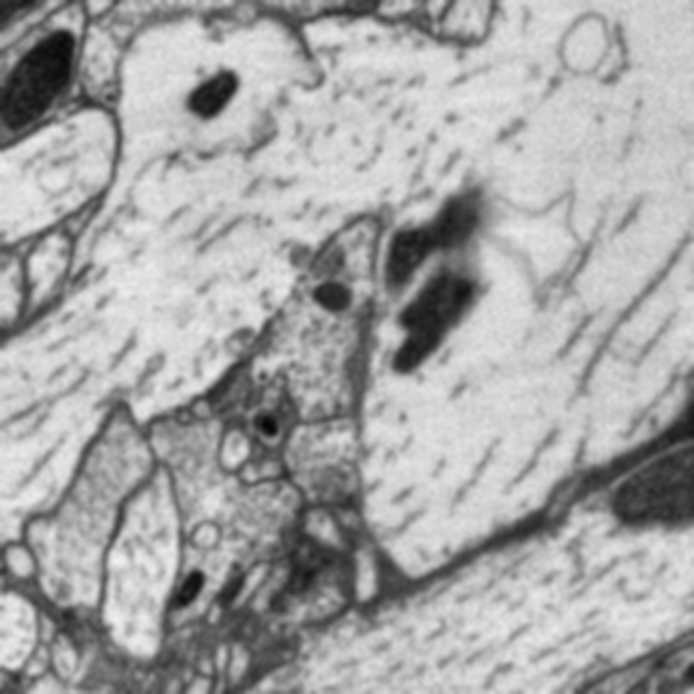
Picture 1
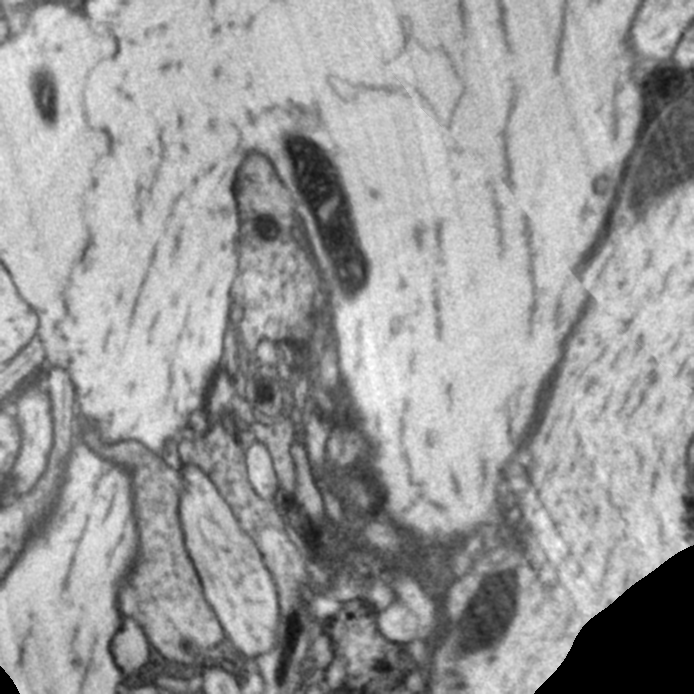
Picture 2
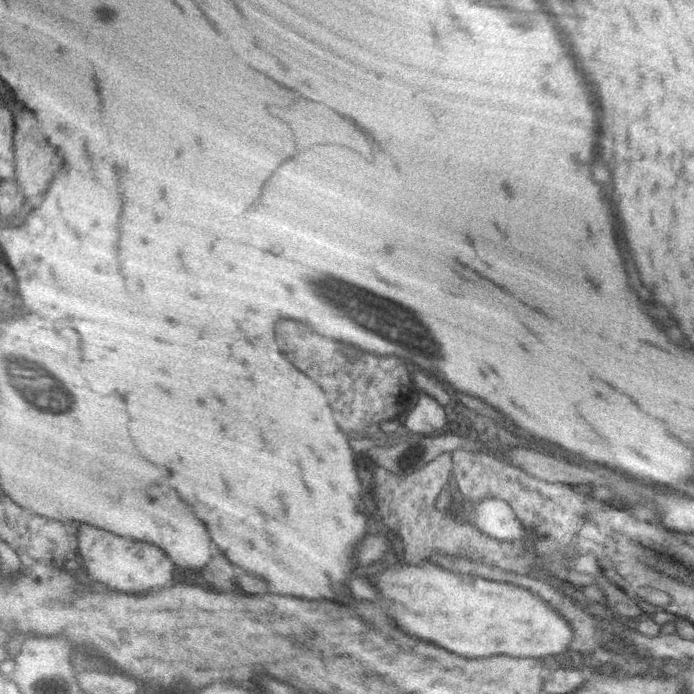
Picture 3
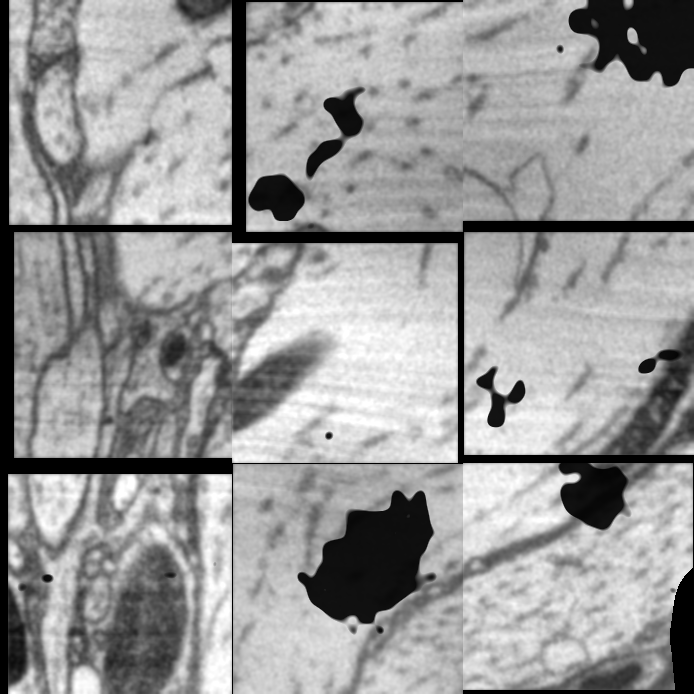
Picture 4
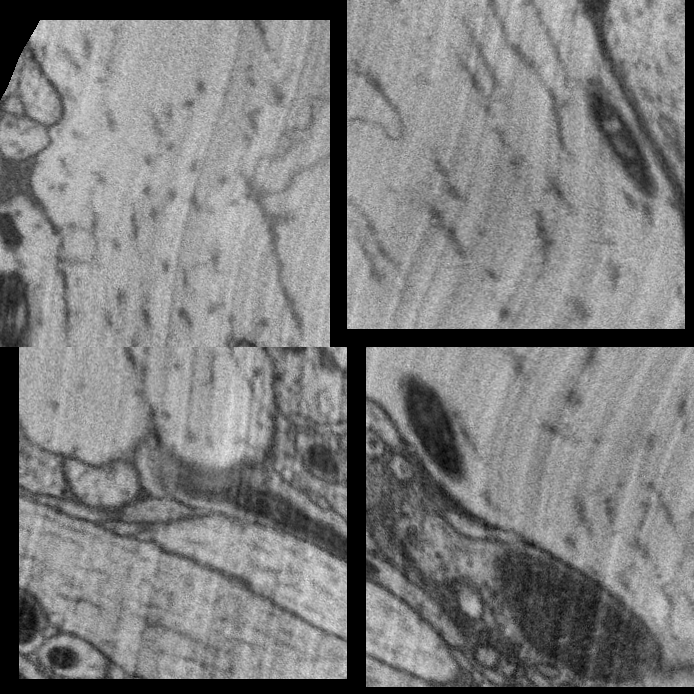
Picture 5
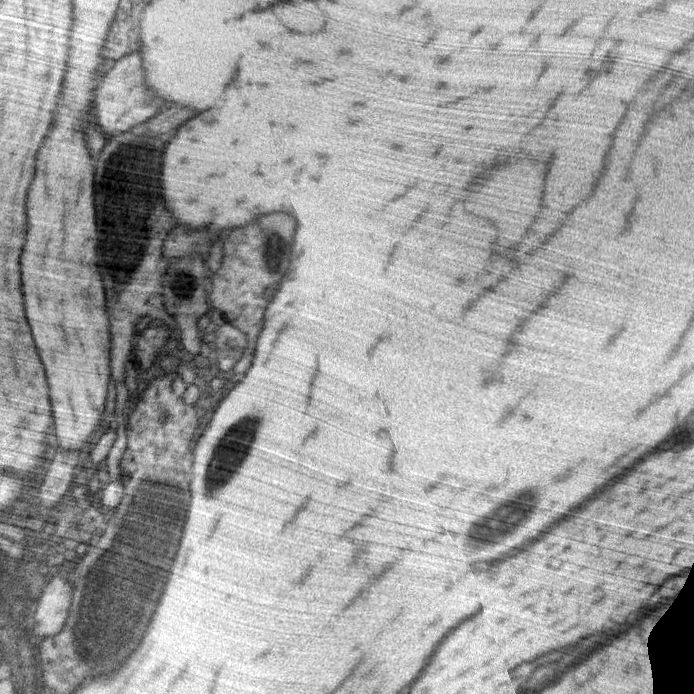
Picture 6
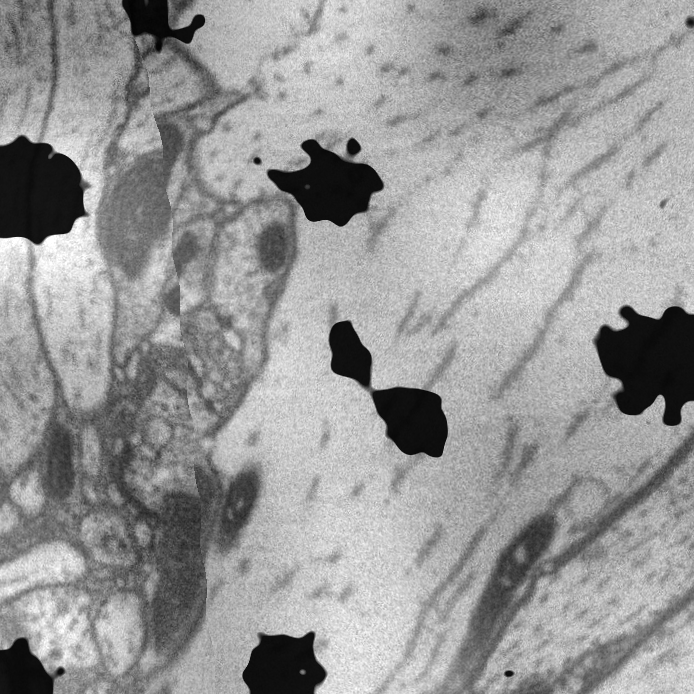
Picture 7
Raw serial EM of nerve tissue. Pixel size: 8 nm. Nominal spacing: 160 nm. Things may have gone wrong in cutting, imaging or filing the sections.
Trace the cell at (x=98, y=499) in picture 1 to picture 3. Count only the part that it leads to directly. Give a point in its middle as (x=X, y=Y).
(x=355, y=659)

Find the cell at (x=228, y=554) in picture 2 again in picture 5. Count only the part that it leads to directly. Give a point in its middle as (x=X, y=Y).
(x=336, y=594)

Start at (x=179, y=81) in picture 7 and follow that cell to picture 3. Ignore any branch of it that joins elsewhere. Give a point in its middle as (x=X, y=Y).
(x=117, y=561)

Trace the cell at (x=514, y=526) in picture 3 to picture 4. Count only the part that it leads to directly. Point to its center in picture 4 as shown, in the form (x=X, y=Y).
(x=127, y=486)

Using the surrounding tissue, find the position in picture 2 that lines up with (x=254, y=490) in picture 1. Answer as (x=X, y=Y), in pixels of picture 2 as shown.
(x=303, y=471)

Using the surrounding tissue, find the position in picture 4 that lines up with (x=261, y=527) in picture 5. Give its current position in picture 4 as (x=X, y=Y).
(x=104, y=293)

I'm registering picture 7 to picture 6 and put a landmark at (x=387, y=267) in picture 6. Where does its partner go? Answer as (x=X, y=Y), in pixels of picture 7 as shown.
(x=438, y=265)

